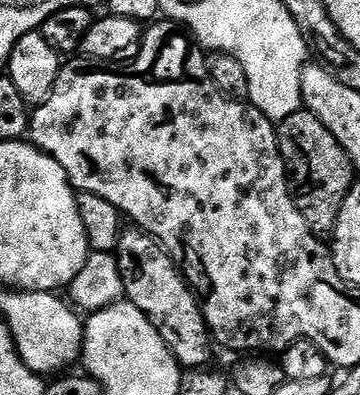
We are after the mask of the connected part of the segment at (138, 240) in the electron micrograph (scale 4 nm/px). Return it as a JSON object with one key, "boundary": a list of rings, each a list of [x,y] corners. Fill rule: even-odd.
{"boundary":[[[136,225],[126,226],[122,230],[115,254],[119,273],[123,277],[124,298],[143,312],[147,321],[151,321],[182,368],[208,368],[214,344],[205,323],[205,315],[201,312],[201,300],[182,275],[177,262],[153,236]]]}

